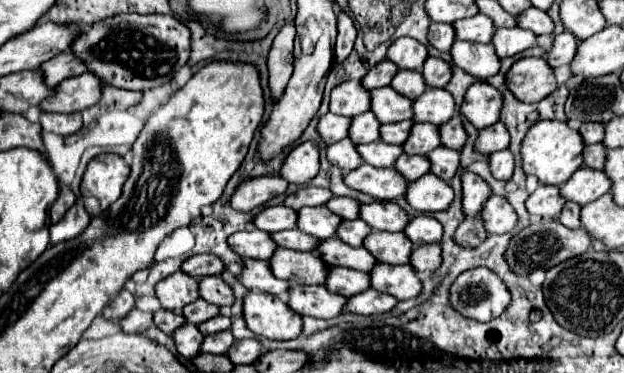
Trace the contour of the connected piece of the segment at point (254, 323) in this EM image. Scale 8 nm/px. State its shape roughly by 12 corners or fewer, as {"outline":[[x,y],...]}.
{"outline":[[248,291],[252,333],[296,339],[302,319],[276,295]]}

